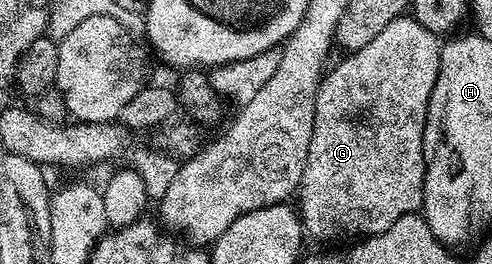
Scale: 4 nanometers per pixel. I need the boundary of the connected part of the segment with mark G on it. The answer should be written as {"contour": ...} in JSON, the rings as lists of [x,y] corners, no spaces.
{"contour":[[[411,16],[395,18],[370,44],[351,51],[320,80],[314,108],[314,136],[298,191],[298,213],[309,239],[360,240],[386,232],[400,216],[415,214],[424,204],[424,129],[430,92],[438,80],[442,42]]]}

